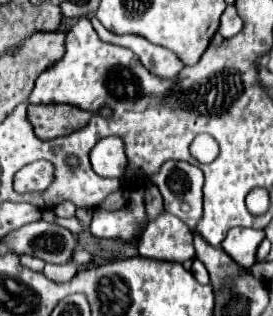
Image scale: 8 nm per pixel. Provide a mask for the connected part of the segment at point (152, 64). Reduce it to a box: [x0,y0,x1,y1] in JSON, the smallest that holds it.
[93,18,185,80]

